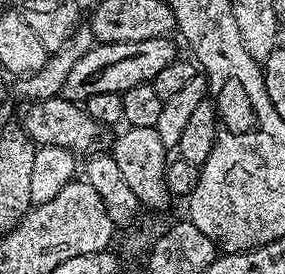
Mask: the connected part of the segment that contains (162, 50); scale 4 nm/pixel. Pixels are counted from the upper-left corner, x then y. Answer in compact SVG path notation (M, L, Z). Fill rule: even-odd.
M157 37L156 39L136 39L136 43L108 43L107 45L95 44L92 49L82 55L79 60L72 66L72 71L68 73L67 79L64 81L64 85L61 89L60 96L65 101L72 101L75 103L84 103L92 95L108 95L109 93L120 93L128 91L128 87L140 87L141 85L148 85L153 82L156 75L160 75L160 71L164 71L164 67L168 67L168 63L172 63L176 60L176 53L174 53L173 40L170 37Z

